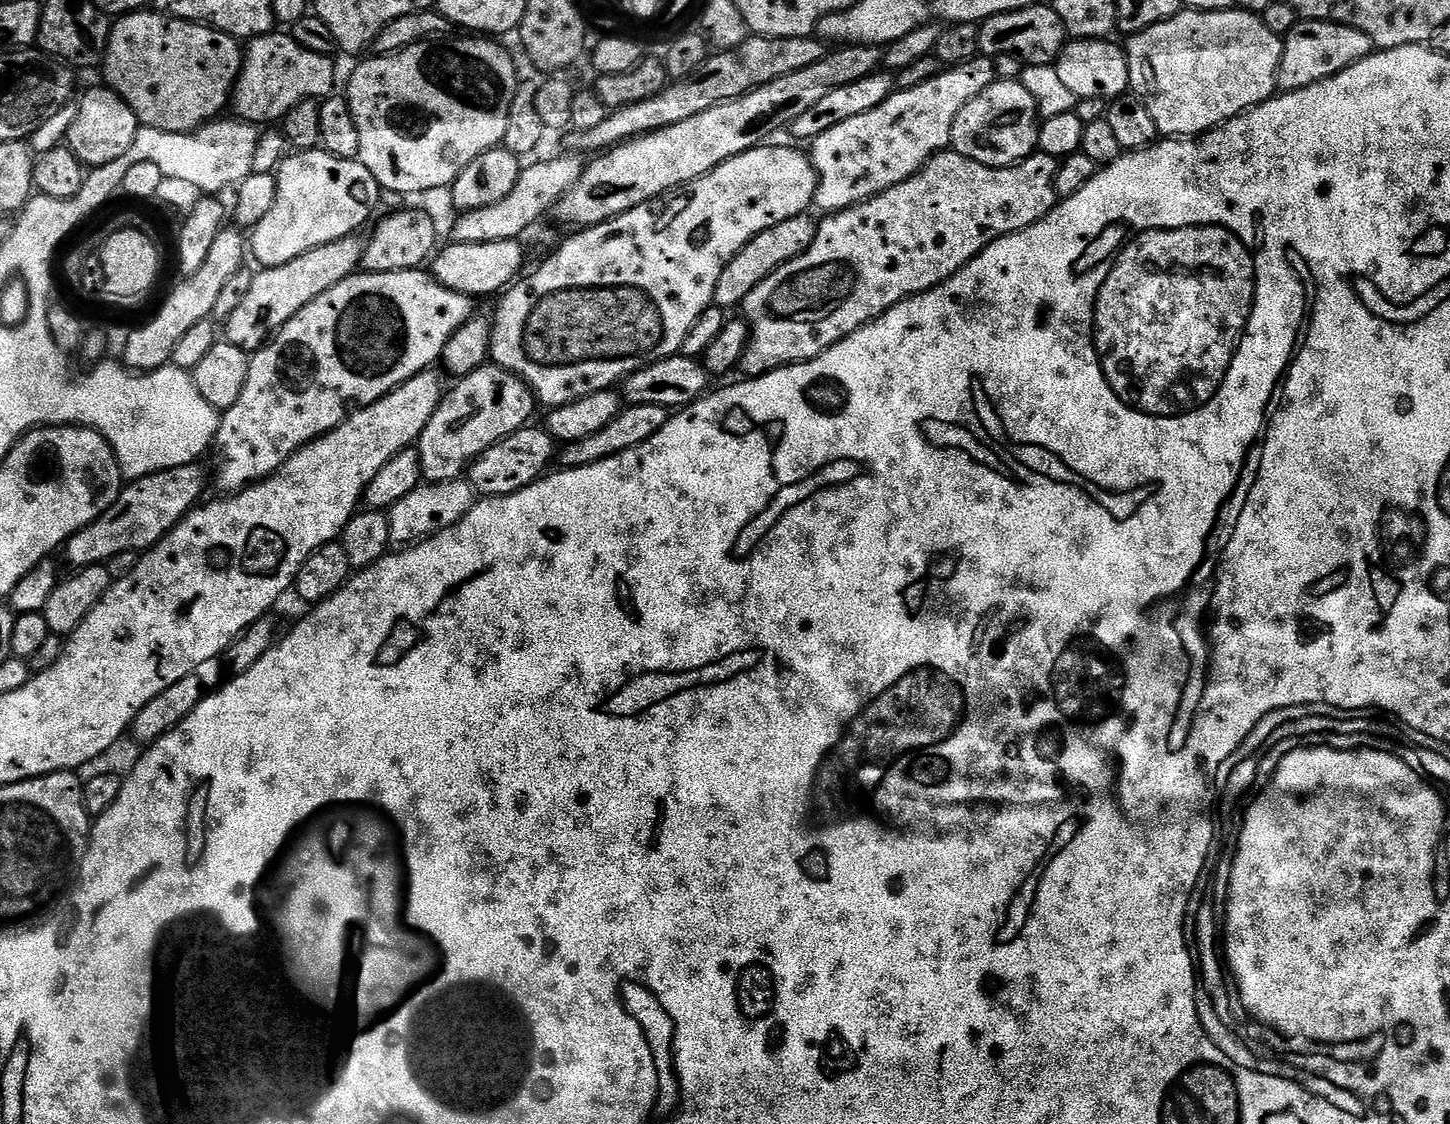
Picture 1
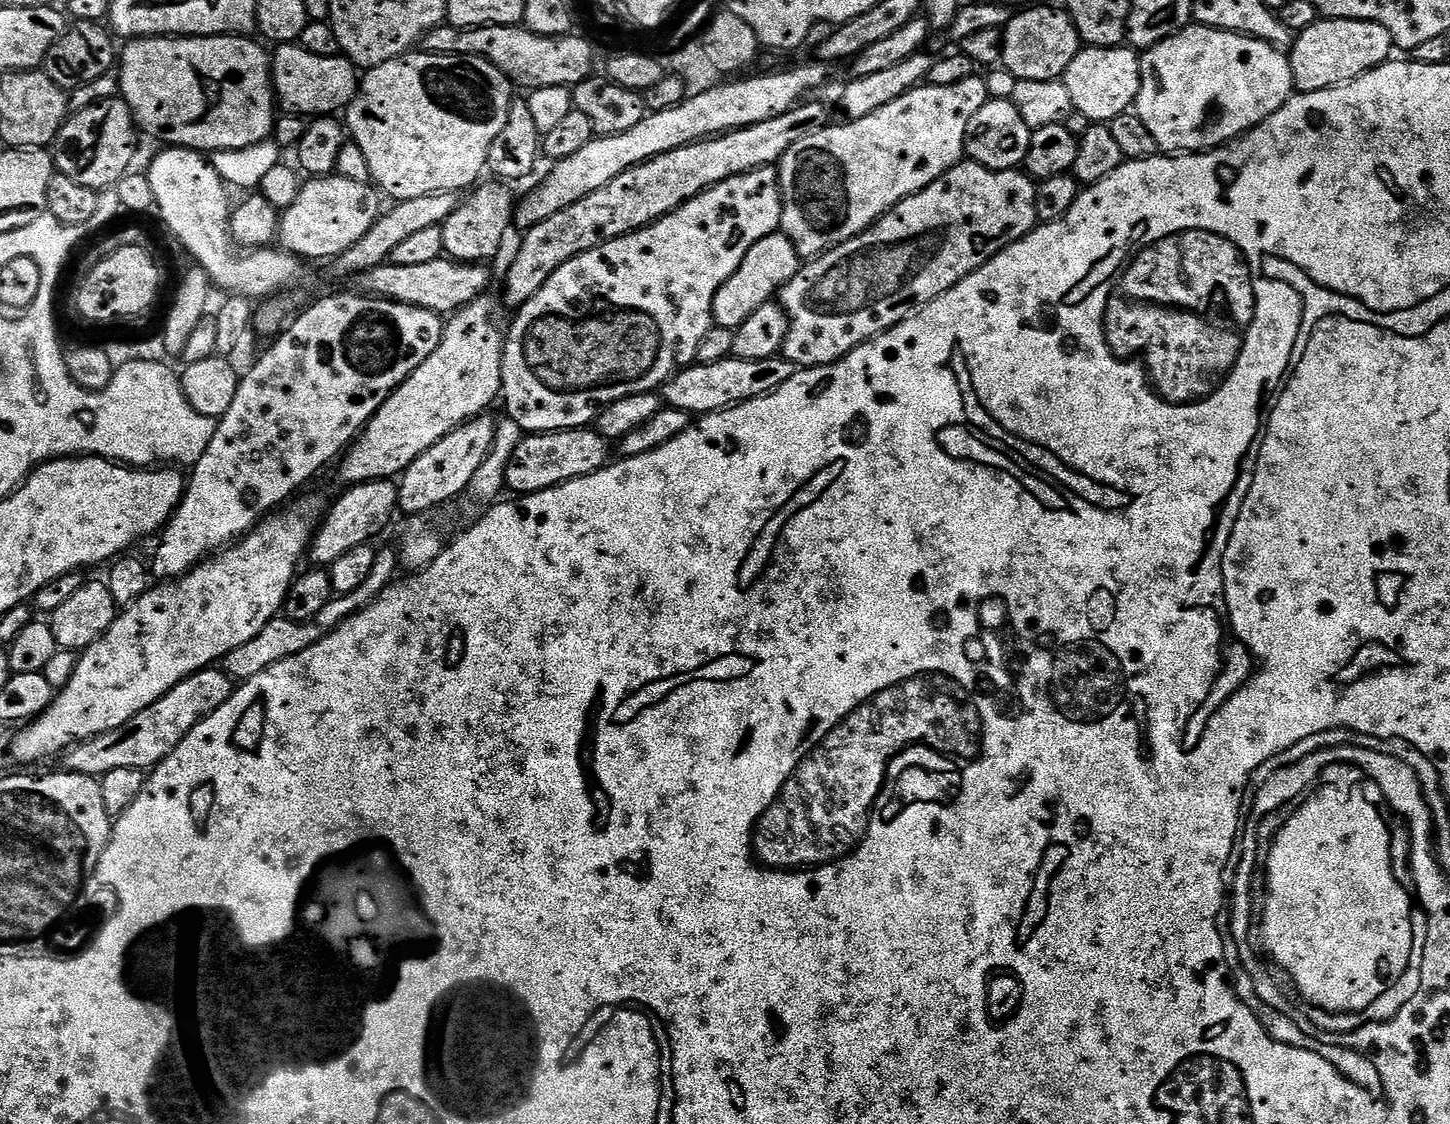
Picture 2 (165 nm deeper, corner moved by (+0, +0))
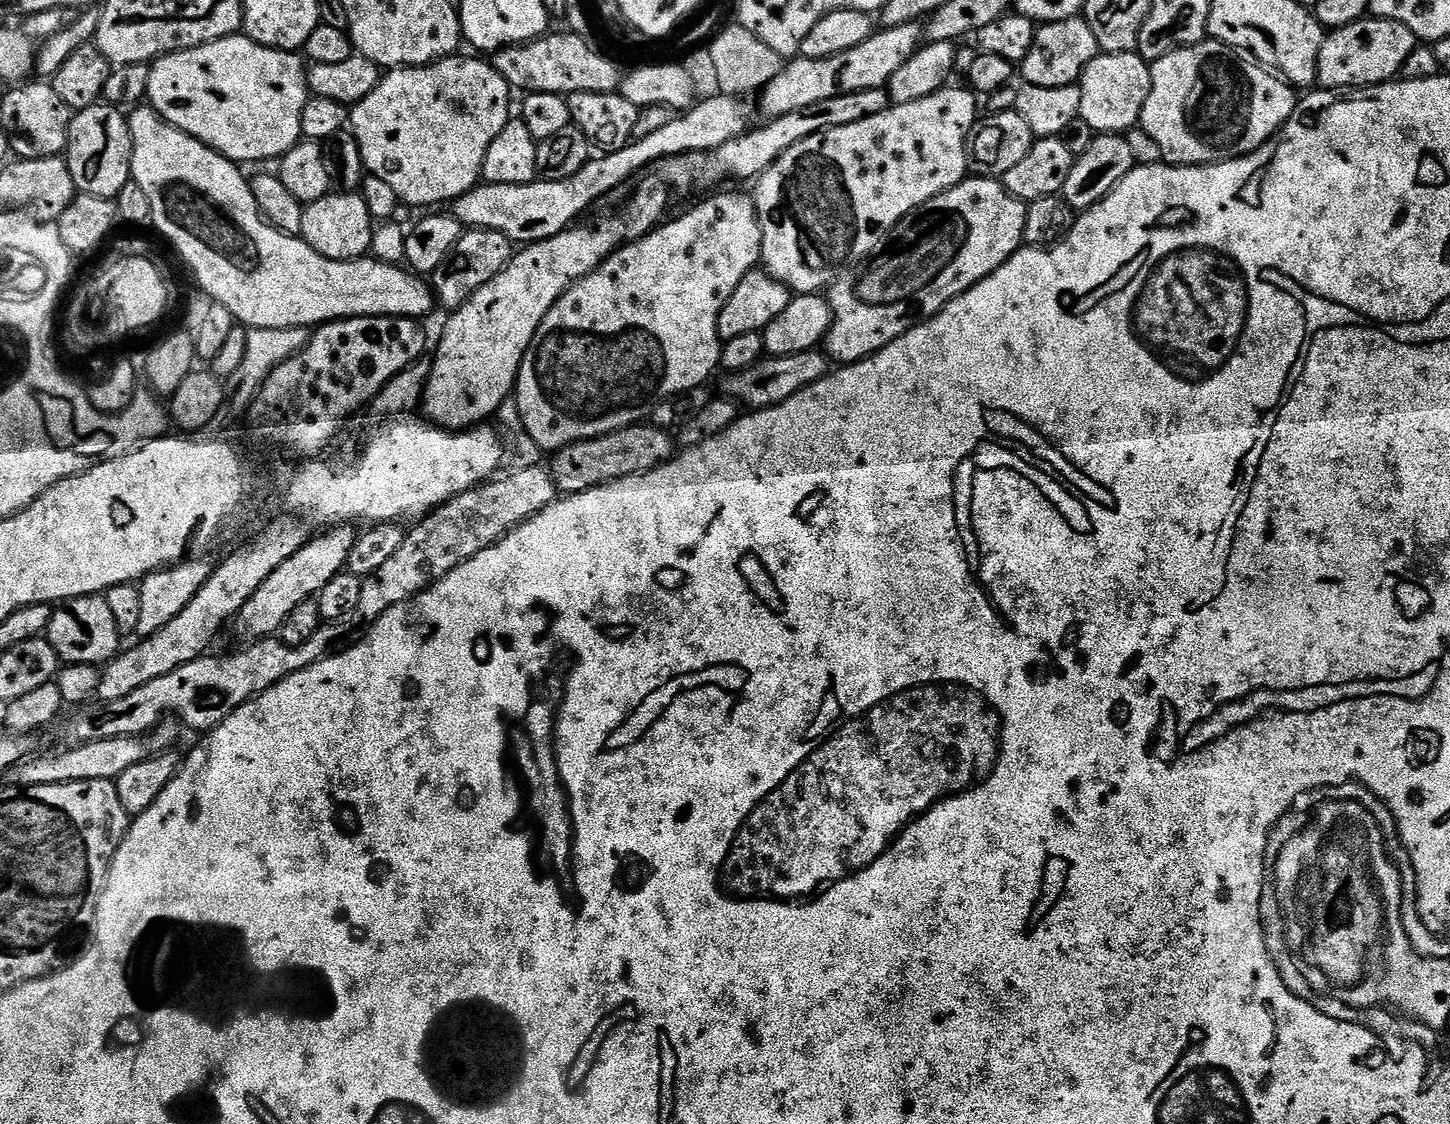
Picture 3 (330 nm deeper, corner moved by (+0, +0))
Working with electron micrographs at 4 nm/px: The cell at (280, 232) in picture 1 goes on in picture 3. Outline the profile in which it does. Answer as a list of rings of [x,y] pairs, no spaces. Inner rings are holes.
[[[336,192],[318,198],[318,202],[307,205],[302,214],[300,236],[318,254],[331,260],[359,260],[369,255],[372,246],[374,221],[370,210],[366,210],[363,195],[355,192]]]

